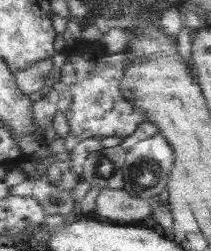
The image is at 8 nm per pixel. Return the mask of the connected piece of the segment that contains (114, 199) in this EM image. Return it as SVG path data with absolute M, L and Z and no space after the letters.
M102 187L96 199L95 213L102 220L118 224L143 220L151 211L148 199L133 196L123 188Z

